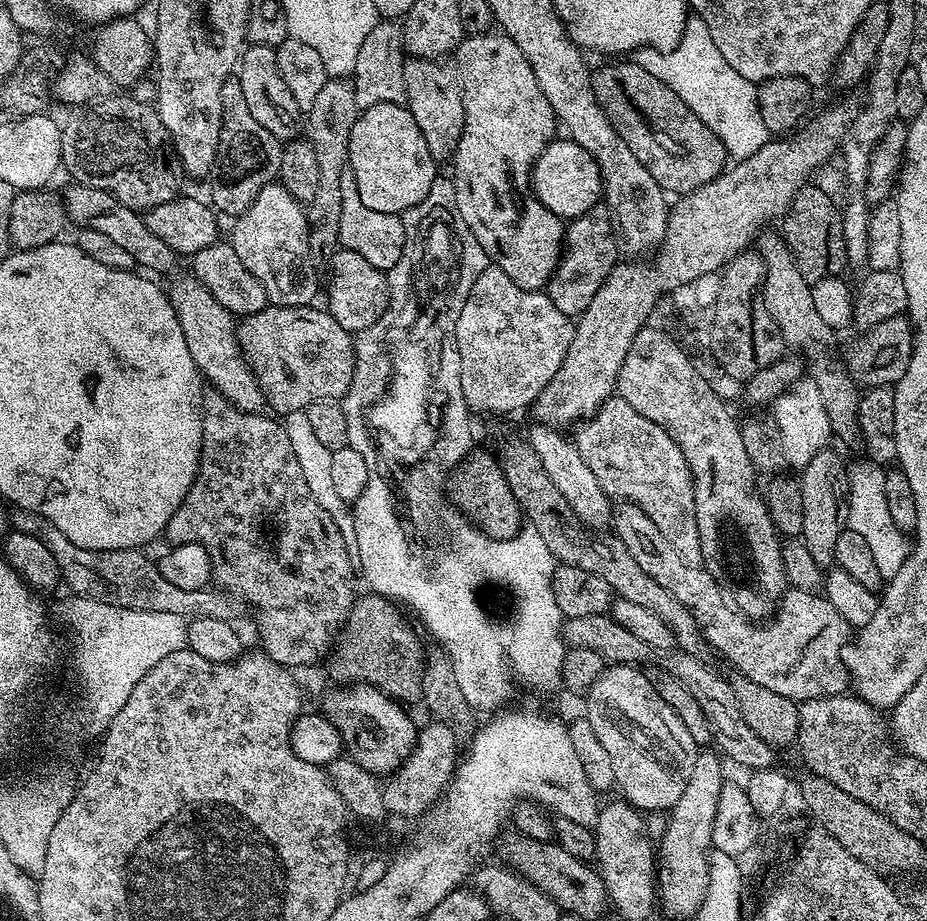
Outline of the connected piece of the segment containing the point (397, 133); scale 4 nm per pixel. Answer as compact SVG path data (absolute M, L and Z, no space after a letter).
M390 102L363 109L354 122L354 130L350 130L348 168L354 174L358 198L370 210L382 210L382 214L403 214L418 206L438 179L438 162L430 154L418 122L414 122L405 105Z

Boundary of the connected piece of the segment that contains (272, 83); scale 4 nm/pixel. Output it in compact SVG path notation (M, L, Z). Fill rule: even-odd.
M248 44L240 54L238 79L242 86L242 98L246 102L250 114L254 114L254 122L258 122L258 126L262 126L262 130L270 130L270 134L274 134L281 142L291 142L301 135L302 113L298 102L294 102L294 94L290 94L290 86L286 86L286 82L282 82L282 74L278 70L276 61L276 48L273 45Z

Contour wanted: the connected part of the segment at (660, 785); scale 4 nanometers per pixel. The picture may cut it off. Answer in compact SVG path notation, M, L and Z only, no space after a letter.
M612 664L605 667L604 673L594 682L594 686L586 693L588 712L586 719L594 726L594 734L598 734L598 742L602 742L602 750L610 754L610 766L614 766L614 778L619 795L627 800L641 813L671 810L682 798L682 790L686 790L686 782L690 782L690 773L694 770L694 758L698 746L694 738L690 738L690 730L674 714L674 710L666 702L662 702L662 694L650 686L647 675L639 667L631 664Z

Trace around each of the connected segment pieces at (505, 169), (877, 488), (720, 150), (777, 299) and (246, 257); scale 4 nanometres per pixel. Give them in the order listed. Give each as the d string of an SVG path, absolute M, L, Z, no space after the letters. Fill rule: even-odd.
M499 31L483 32L481 36L465 35L454 53L454 67L460 77L464 103L462 138L451 161L450 173L458 214L462 214L462 222L470 226L470 234L478 238L482 250L495 267L506 270L518 286L529 290L543 289L560 261L566 231L565 221L546 210L532 190L532 168L536 159L558 136L554 110L550 102L546 102L546 94L542 94L542 86L538 86L538 78L534 78L534 70L530 70L530 62L526 62L522 50Z
M867 458L861 460L862 462L856 465L853 463L848 469L848 523L846 527L854 530L854 534L862 534L866 546L870 546L870 554L878 566L878 574L890 578L898 574L898 570L906 562L910 551L910 540L901 528L894 526L890 518L890 509L886 507L885 469Z
M627 62L595 69L592 89L606 118L610 118L614 130L618 130L618 138L634 150L634 158L650 170L654 182L658 182L665 193L685 196L725 171L730 157L717 134L666 83L654 78L642 66Z
M783 235L759 237L758 251L764 259L766 278L764 279L764 301L766 310L770 310L770 318L778 326L785 345L796 352L804 354L807 375L818 386L818 394L822 394L822 406L826 406L826 418L830 418L832 435L844 444L857 443L860 440L860 423L858 414L860 408L861 389L847 370L845 361L832 360L832 352L828 347L832 344L834 329L826 326L814 307L812 285L806 278L802 278L802 270L794 262L792 252L784 243ZM760 244L760 245L759 245Z
M279 182L266 185L262 194L258 194L255 202L239 216L235 217L230 242L242 258L246 270L266 286L269 305L277 308L302 308L313 303L316 291L321 291L322 280L316 277L317 261L312 254L312 247L308 241L308 214L305 205L296 200L283 188Z

